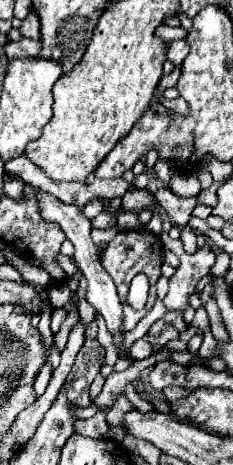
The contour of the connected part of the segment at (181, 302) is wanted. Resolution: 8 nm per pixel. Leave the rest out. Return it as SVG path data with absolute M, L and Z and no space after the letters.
M163 238L161 242L167 250L175 252L181 262L175 276L169 278L169 292L163 302L165 302L167 310L181 310L183 312L189 306L187 298L195 292L197 282L211 272L213 264L215 264L215 252L211 250L209 244L205 244L203 248L197 248L195 254L187 254L183 250L181 240Z

